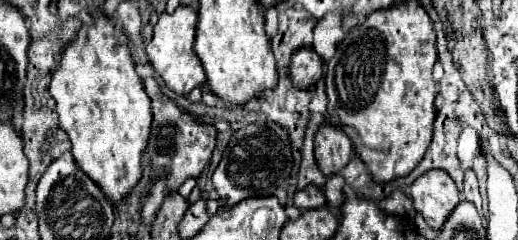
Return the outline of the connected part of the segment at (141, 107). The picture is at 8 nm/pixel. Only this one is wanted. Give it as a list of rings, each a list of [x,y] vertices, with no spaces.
[[[102,16],[100,20],[94,20],[92,26],[84,24],[78,30],[78,36],[72,40],[72,44],[64,48],[58,70],[52,74],[50,94],[56,100],[60,128],[66,130],[70,136],[72,156],[76,160],[76,166],[84,174],[88,174],[100,186],[100,190],[104,190],[104,196],[110,198],[114,206],[120,206],[142,178],[140,158],[142,158],[142,150],[148,144],[152,110],[150,110],[150,98],[142,88],[142,78],[134,70],[128,38],[118,36],[116,24],[110,18]]]

